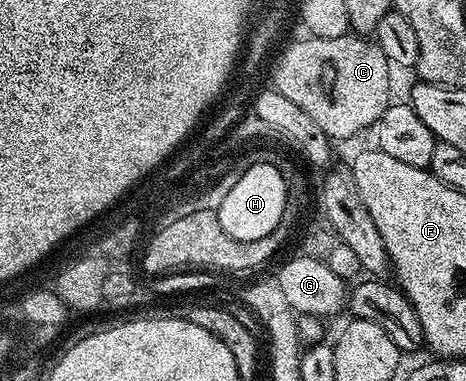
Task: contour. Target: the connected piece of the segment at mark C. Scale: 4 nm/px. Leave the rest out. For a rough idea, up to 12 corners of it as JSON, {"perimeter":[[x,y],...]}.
{"perimeter":[[360,34],[304,37],[272,86],[330,140],[391,102],[389,59]]}

